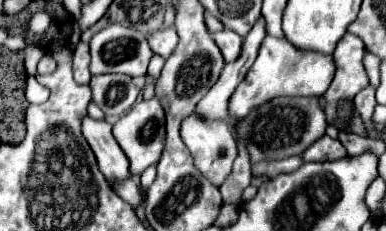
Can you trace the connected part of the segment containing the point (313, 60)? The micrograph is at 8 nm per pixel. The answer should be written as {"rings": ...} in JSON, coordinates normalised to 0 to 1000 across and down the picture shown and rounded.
{"rings":[[[689,156],[663,268],[642,303],[632,355],[611,381],[606,416],[591,450],[591,502],[596,528],[617,537],[627,502],[648,494],[648,468],[668,468],[668,450],[720,424],[720,416],[829,416],[850,390],[860,355],[860,242],[839,242],[829,225],[798,225],[798,216],[767,216],[741,165],[720,173],[710,156]]]}

